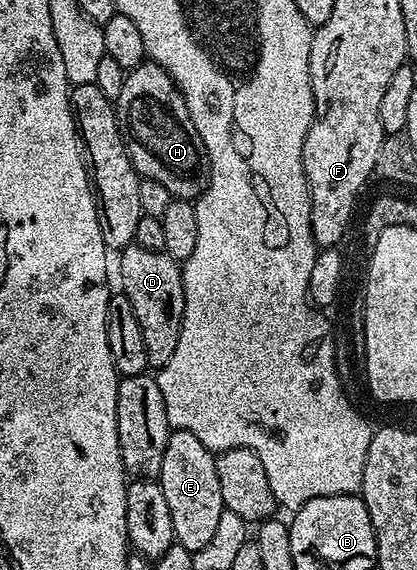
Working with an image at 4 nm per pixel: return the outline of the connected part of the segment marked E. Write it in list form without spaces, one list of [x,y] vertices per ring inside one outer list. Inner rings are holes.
[[[172,430],[166,440],[158,483],[170,507],[170,520],[174,520],[175,543],[188,551],[203,548],[210,541],[225,510],[215,468],[216,457],[198,436],[185,430]]]

